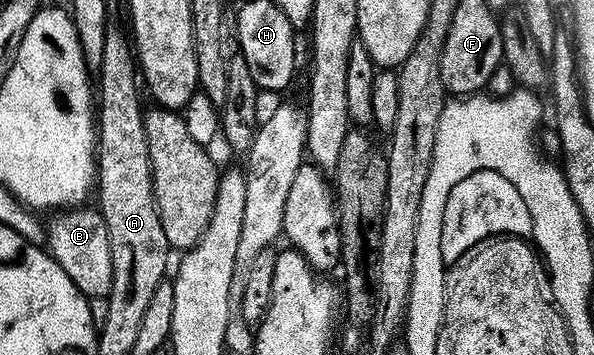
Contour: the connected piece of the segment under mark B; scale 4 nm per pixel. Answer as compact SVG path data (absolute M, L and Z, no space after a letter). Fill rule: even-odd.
M68 208L57 213L48 226L47 249L52 258L74 280L74 284L89 299L103 299L112 287L112 249L106 232L106 220L99 209Z

